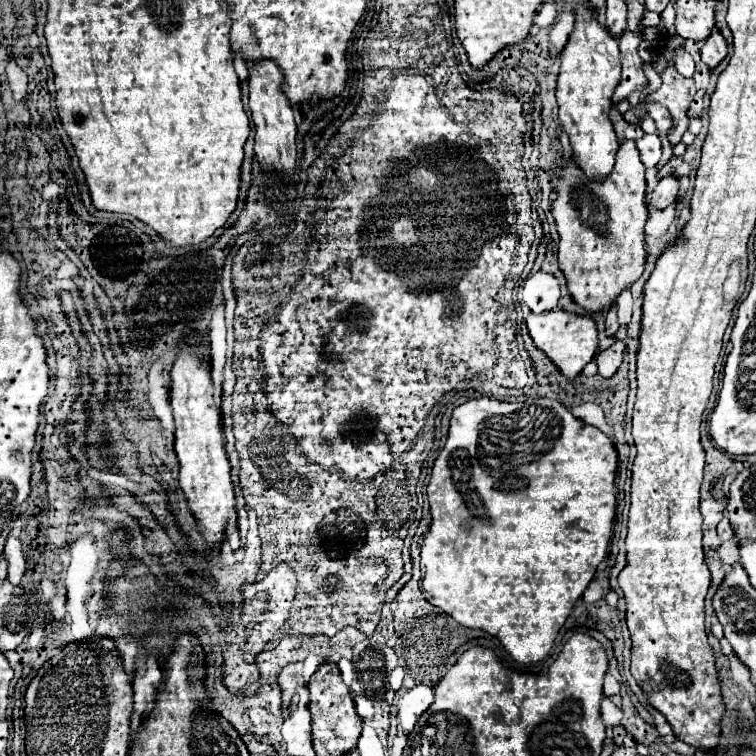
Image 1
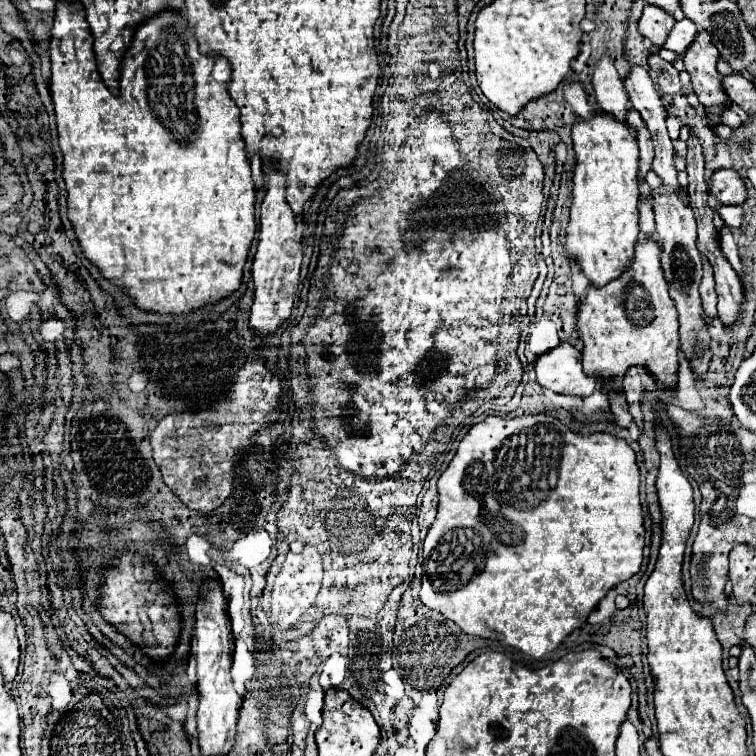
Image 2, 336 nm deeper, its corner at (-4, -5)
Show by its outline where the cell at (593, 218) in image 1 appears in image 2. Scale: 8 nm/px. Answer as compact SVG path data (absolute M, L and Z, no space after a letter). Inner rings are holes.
M652 236L638 240L628 268L608 286L592 288L576 310L576 326L584 342L584 372L610 378L622 390L622 376L630 366L644 366L666 388L676 386L678 372L678 312L670 298L668 280L660 270L660 242Z

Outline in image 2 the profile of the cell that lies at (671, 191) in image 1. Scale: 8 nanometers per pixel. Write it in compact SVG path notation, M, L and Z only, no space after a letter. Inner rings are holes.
M716 170L708 182L708 194L716 196L720 204L742 204L746 188L734 170Z

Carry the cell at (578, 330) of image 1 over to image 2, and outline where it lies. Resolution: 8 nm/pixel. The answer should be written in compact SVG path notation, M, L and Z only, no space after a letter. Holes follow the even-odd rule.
M560 342L556 348L540 354L534 368L540 386L556 394L588 396L598 386L598 380L582 370L582 352L570 342Z

